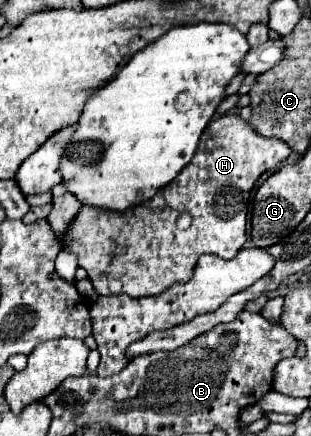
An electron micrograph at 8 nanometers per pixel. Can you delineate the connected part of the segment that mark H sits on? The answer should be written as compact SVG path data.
M224 114L206 126L192 162L152 200L134 206L126 212L108 212L82 206L74 196L68 196L68 192L64 192L62 184L58 184L52 190L54 206L48 216L48 222L52 232L60 236L68 230L70 220L78 214L70 224L70 250L78 256L78 266L88 272L88 278L92 280L96 294L128 294L132 298L160 294L174 284L188 282L202 254L216 254L224 260L230 260L238 254L238 250L246 242L246 206L250 200L250 190L264 172L284 162L290 156L290 152L292 150L282 140L256 136L256 132L248 128L248 122L240 120L238 116Z

